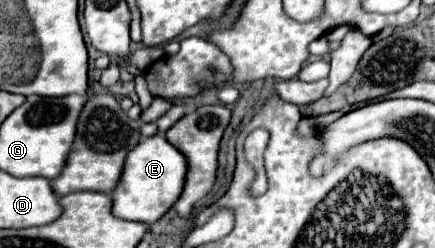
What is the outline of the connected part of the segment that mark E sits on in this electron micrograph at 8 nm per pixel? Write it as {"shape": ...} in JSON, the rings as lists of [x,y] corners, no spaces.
{"shape":[[[151,136],[143,138],[129,154],[127,164],[123,166],[123,180],[119,180],[119,188],[111,192],[113,198],[113,214],[121,220],[133,220],[133,222],[145,222],[153,224],[157,222],[179,198],[185,182],[187,162],[183,154],[171,146],[165,136]]]}

